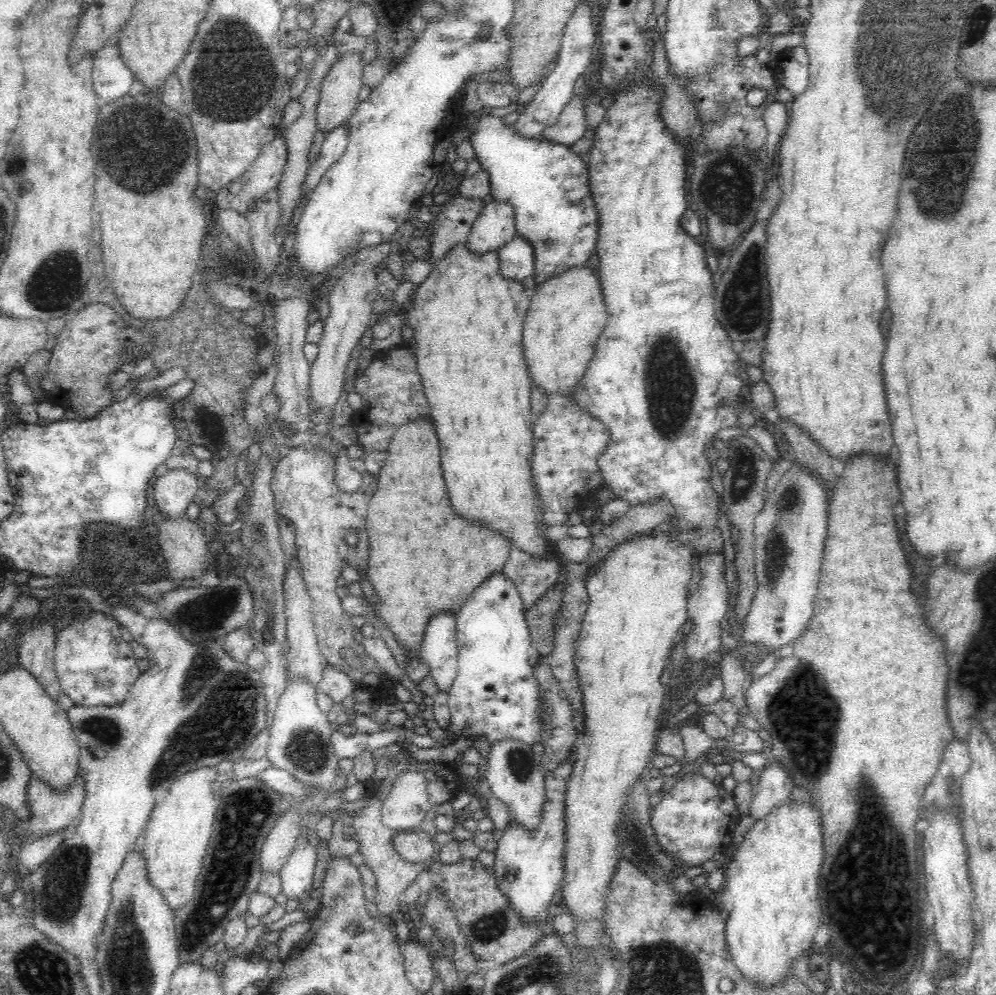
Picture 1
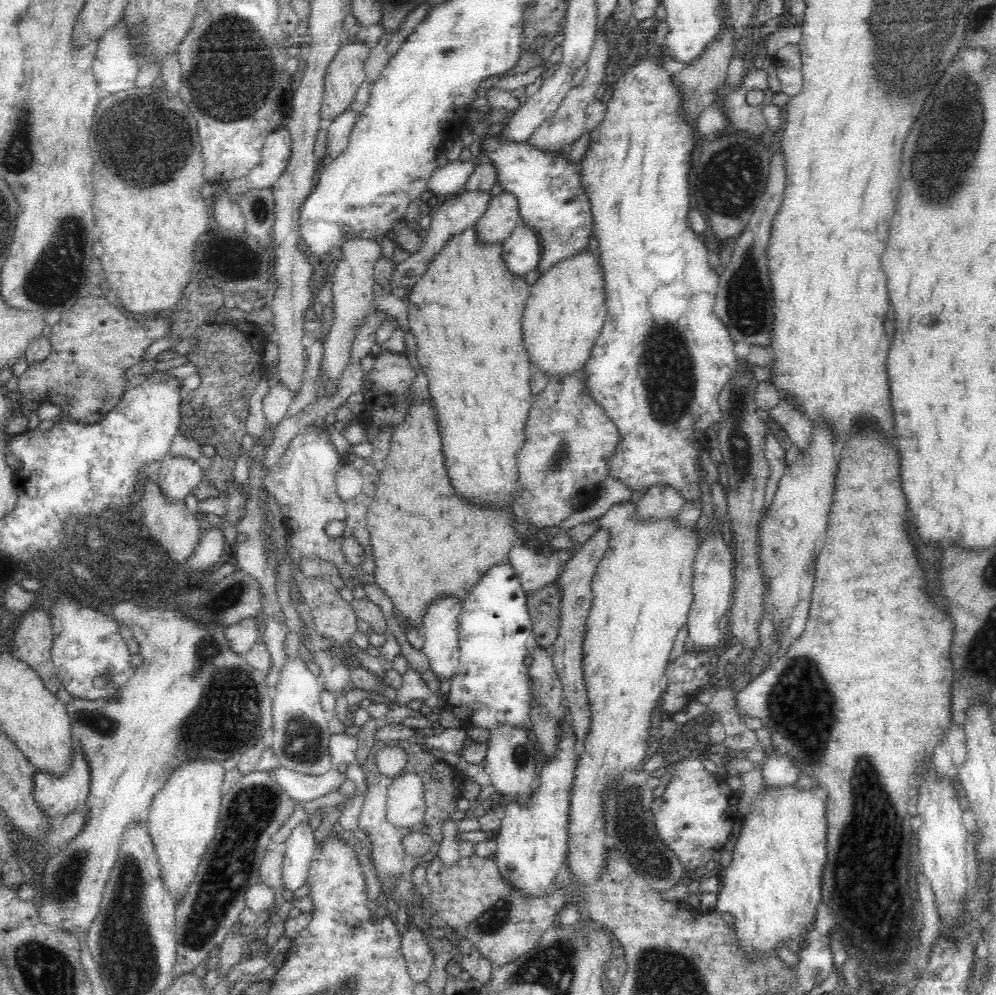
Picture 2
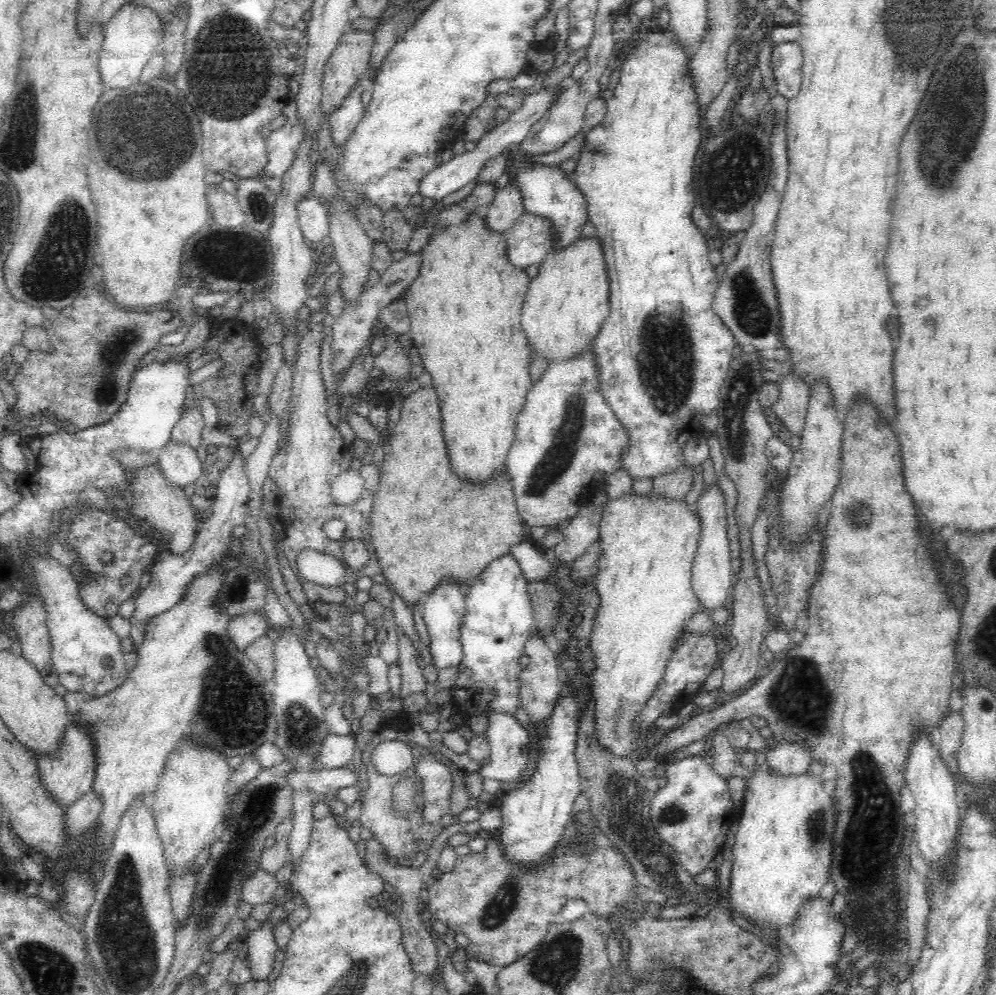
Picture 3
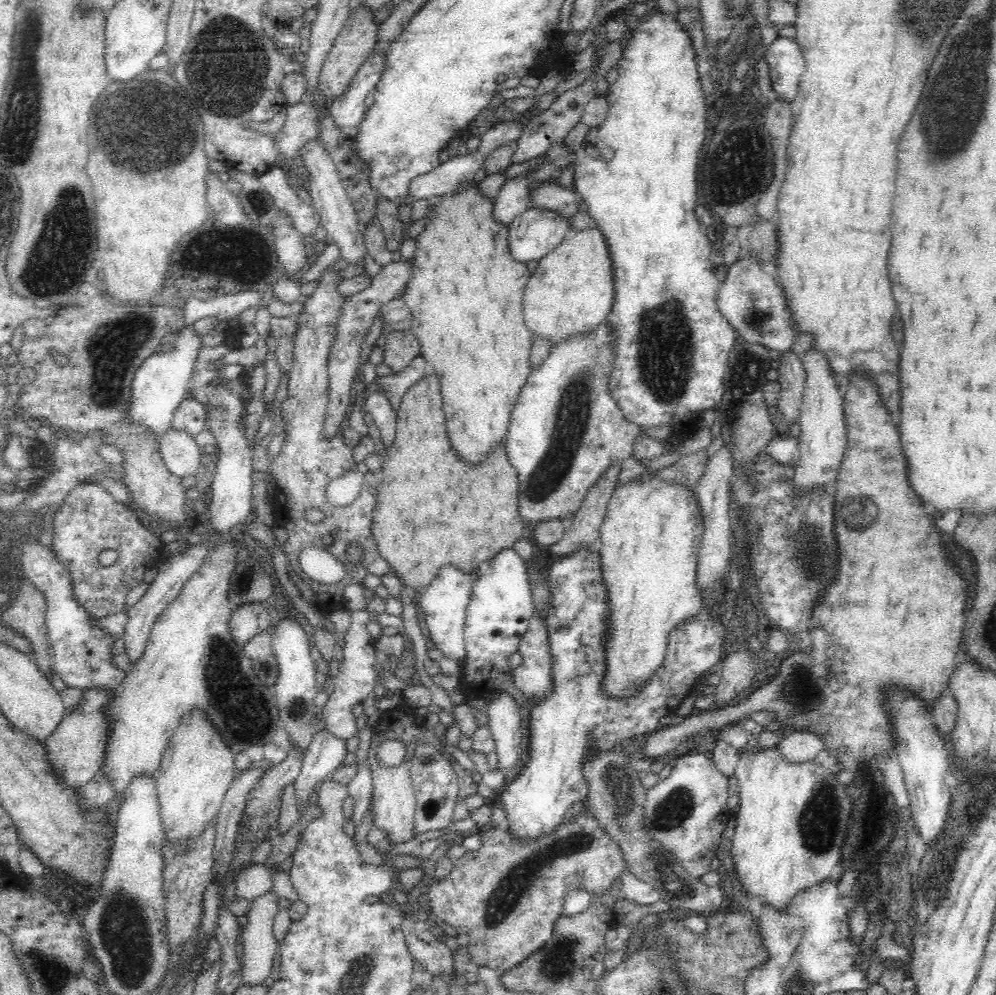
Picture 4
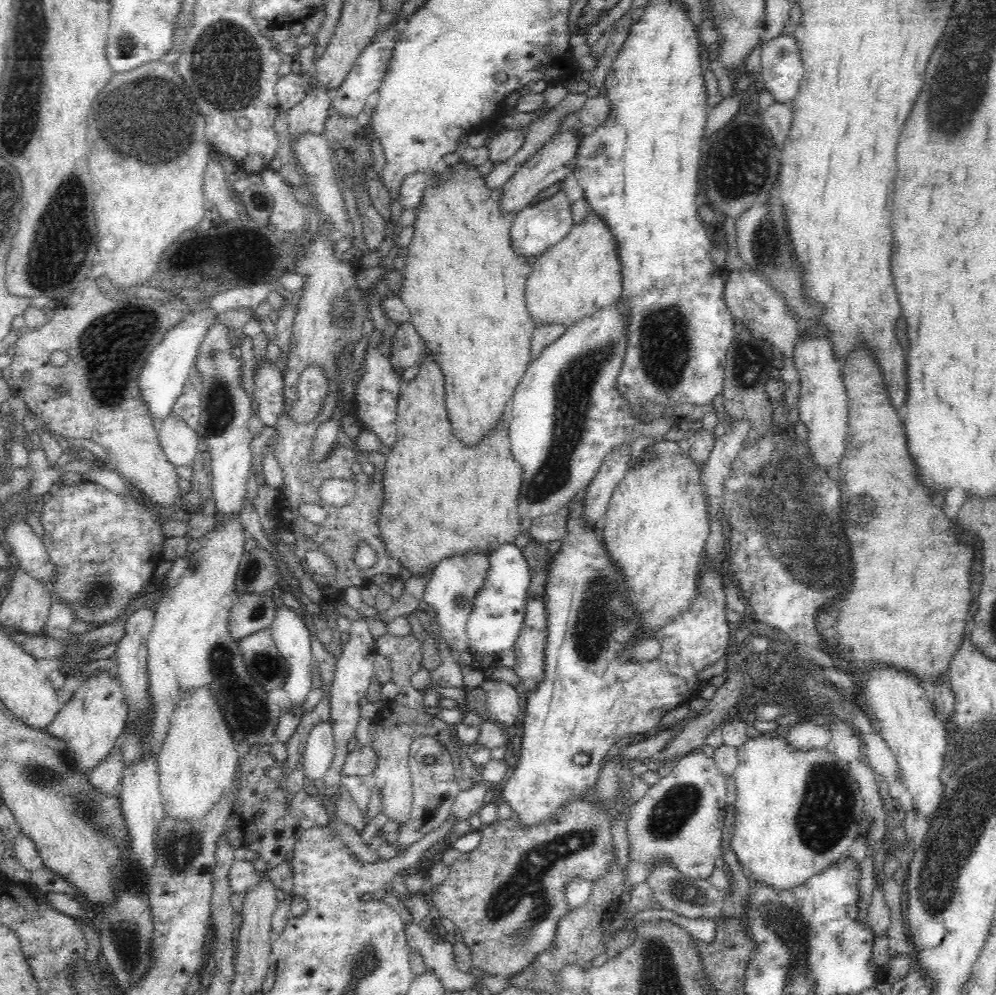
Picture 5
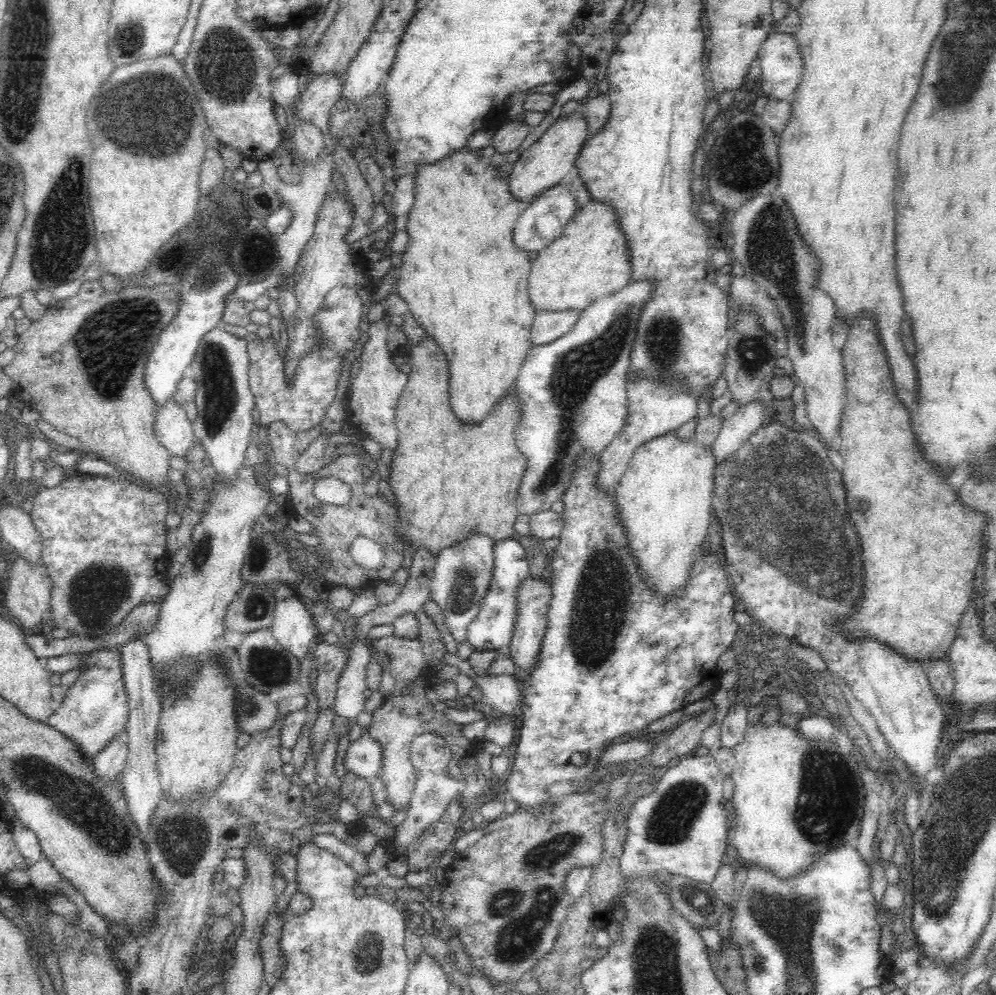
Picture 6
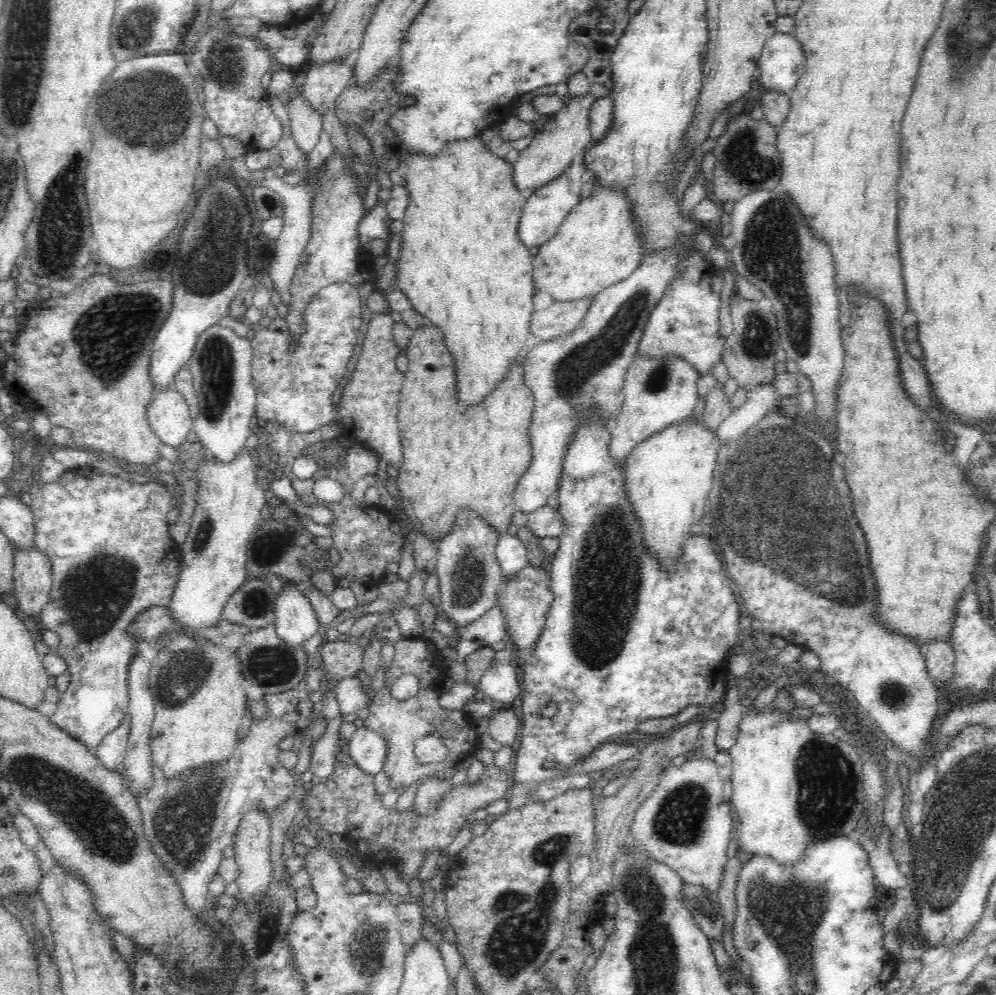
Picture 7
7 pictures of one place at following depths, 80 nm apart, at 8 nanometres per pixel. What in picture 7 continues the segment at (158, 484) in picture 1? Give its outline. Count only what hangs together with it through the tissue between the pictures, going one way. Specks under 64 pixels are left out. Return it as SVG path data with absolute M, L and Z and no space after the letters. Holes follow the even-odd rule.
M173 385L163 391L154 391L149 400L146 415L153 433L161 440L162 444L177 450L181 444L193 438L193 418L189 414L184 397L174 389Z

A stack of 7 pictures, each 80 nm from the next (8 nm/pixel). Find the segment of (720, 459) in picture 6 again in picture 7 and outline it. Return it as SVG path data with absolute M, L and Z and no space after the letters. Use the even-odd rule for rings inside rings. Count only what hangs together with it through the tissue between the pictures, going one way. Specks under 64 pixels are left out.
M760 385L748 392L746 401L734 409L716 430L718 442L729 443L737 441L751 426L762 420L774 406L774 385Z

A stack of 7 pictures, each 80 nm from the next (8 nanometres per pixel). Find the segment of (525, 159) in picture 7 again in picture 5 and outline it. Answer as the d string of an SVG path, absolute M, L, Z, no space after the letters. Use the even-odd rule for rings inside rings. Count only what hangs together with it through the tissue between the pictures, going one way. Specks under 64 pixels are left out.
M562 126L562 129L536 151L536 154L533 154L522 166L519 166L515 174L500 188L502 192L499 207L501 214L517 214L524 210L524 208L532 206L534 198L542 190L565 179L568 173L573 173L580 140L581 138L576 133L572 133L572 130Z

